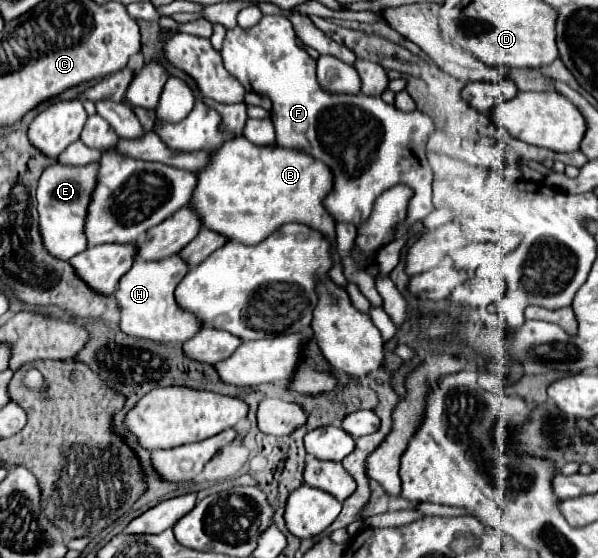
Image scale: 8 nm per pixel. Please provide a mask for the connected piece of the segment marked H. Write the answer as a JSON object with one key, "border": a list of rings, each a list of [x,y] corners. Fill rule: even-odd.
{"border":[[[175,254],[175,258],[163,258],[163,262],[133,262],[131,270],[119,280],[115,300],[119,306],[119,328],[127,336],[145,338],[153,342],[187,342],[201,328],[199,320],[183,312],[173,300],[175,286],[183,280],[189,266]]]}

